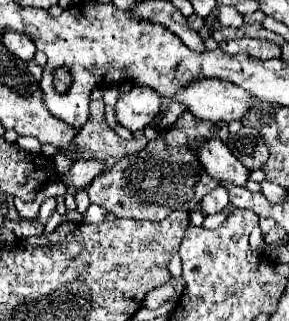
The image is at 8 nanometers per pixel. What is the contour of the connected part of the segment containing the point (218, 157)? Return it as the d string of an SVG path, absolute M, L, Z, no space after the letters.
M210 139L202 143L194 141L192 147L196 147L196 151L200 153L198 159L212 179L230 181L240 187L246 187L246 183L250 181L250 169L244 167L220 139Z

